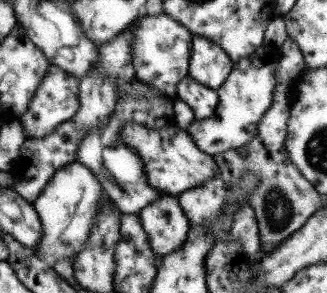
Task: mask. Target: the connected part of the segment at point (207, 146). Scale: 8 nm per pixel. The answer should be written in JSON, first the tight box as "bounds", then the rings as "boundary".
{"bounds":[184,42,281,156],"boundary":[[[263,42],[256,52],[233,63],[230,75],[217,92],[220,101],[215,114],[208,119],[195,119],[184,129],[195,141],[197,148],[205,154],[215,156],[220,152],[244,147],[258,135],[258,123],[274,103],[280,58],[281,47]]]}

